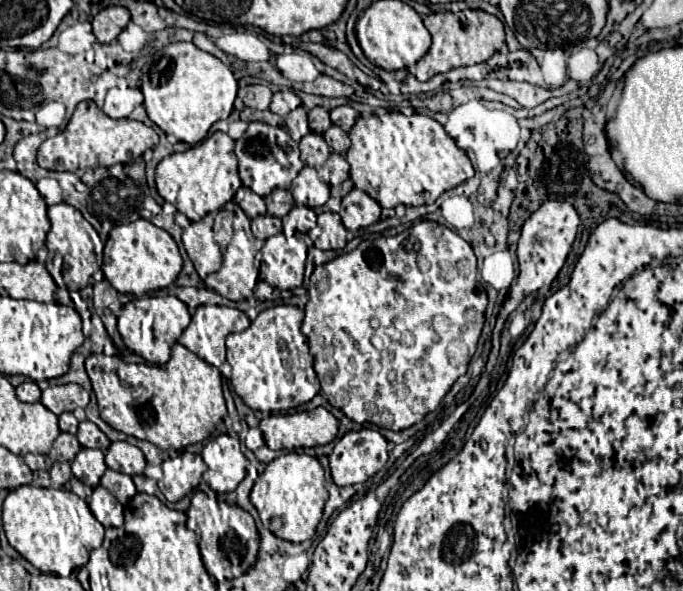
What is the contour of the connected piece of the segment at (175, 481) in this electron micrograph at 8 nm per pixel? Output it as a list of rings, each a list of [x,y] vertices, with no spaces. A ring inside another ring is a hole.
[[[179,451],[175,457],[169,457],[161,463],[163,479],[159,481],[159,489],[167,497],[167,501],[175,503],[189,495],[201,481],[201,475],[207,471],[201,455]]]

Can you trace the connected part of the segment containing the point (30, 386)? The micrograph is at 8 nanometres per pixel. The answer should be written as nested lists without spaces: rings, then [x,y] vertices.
[[[25,381],[17,387],[17,397],[19,401],[25,401],[25,403],[33,403],[33,401],[39,401],[41,397],[41,389],[35,381]]]

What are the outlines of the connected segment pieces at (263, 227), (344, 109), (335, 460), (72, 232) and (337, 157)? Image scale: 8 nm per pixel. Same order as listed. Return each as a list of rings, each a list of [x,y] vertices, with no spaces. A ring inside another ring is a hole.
[[[259,215],[251,221],[251,229],[253,229],[253,235],[257,239],[265,241],[265,239],[281,233],[281,219],[269,217],[269,215]]]
[[[341,105],[341,107],[335,107],[331,111],[333,125],[337,125],[337,127],[341,127],[345,131],[349,131],[355,125],[357,119],[359,119],[359,113],[353,107],[349,107],[349,105]]]
[[[375,429],[345,433],[329,455],[335,485],[357,485],[371,479],[387,463],[387,439]]]
[[[59,203],[59,205],[51,205],[47,209],[47,215],[49,215],[49,221],[51,221],[51,229],[47,233],[47,249],[49,249],[49,255],[61,255],[61,261],[63,261],[63,279],[67,283],[67,287],[61,285],[61,291],[79,291],[83,287],[87,287],[91,275],[96,270],[100,269],[101,264],[97,262],[95,267],[95,251],[94,245],[91,239],[92,234],[98,234],[93,226],[83,217],[75,207],[67,205],[67,203]],[[63,241],[71,241],[71,247],[69,251],[65,253],[63,257]]]
[[[331,153],[327,161],[318,171],[319,176],[330,186],[341,185],[349,177],[350,166],[345,157],[338,153]]]

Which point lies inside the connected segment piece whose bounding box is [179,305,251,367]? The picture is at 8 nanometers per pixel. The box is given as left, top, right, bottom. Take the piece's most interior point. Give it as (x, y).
(205, 336)

